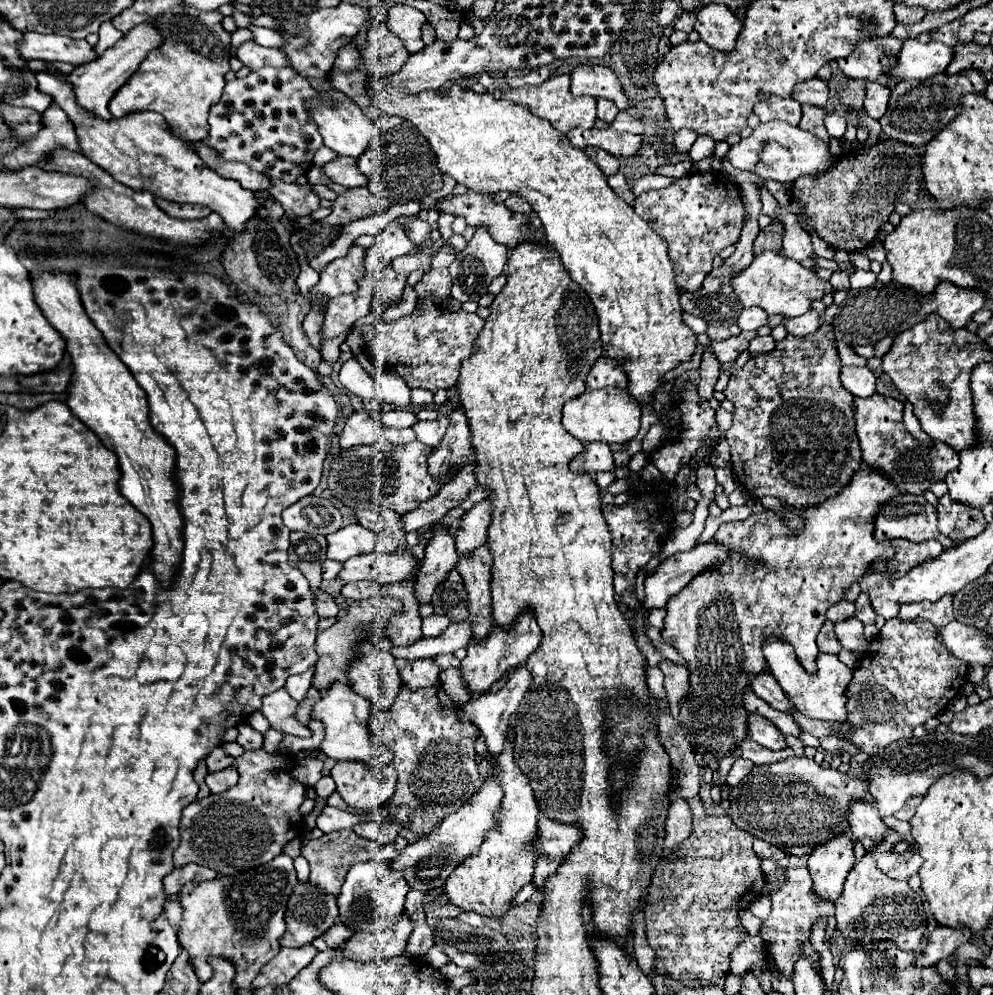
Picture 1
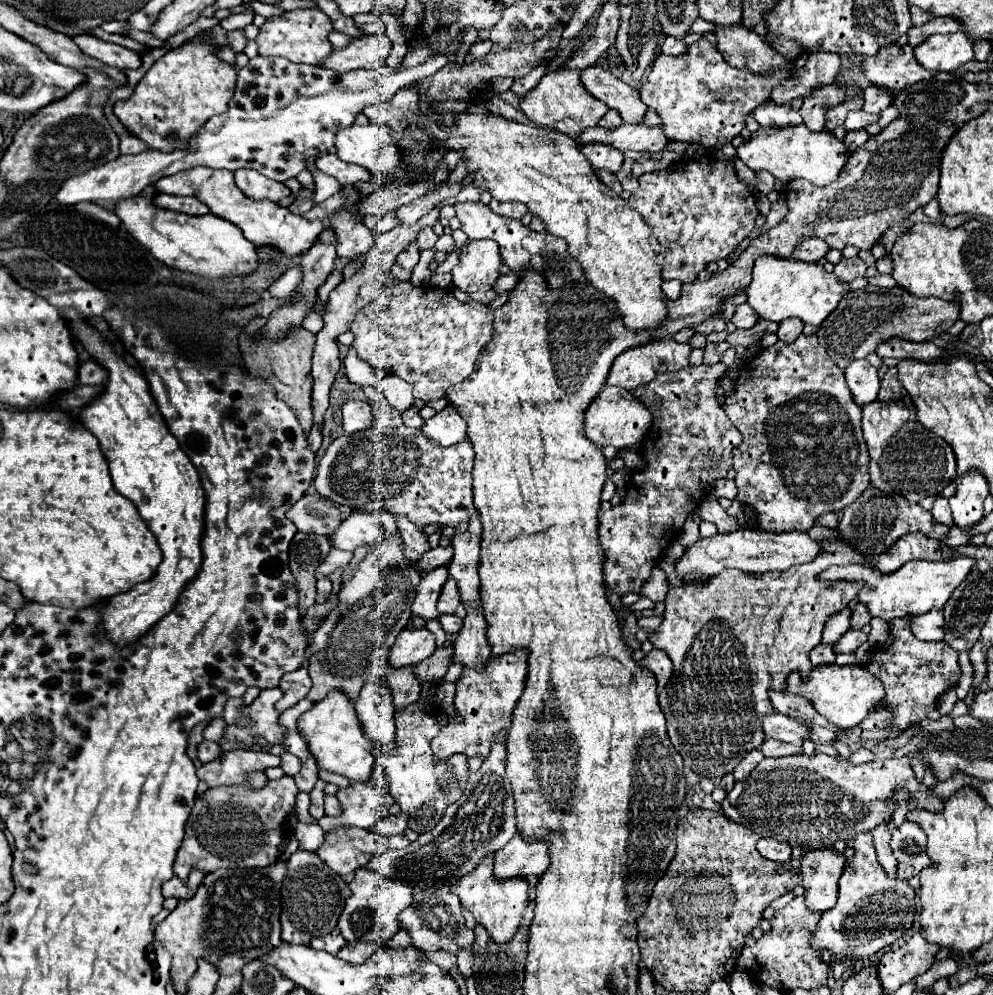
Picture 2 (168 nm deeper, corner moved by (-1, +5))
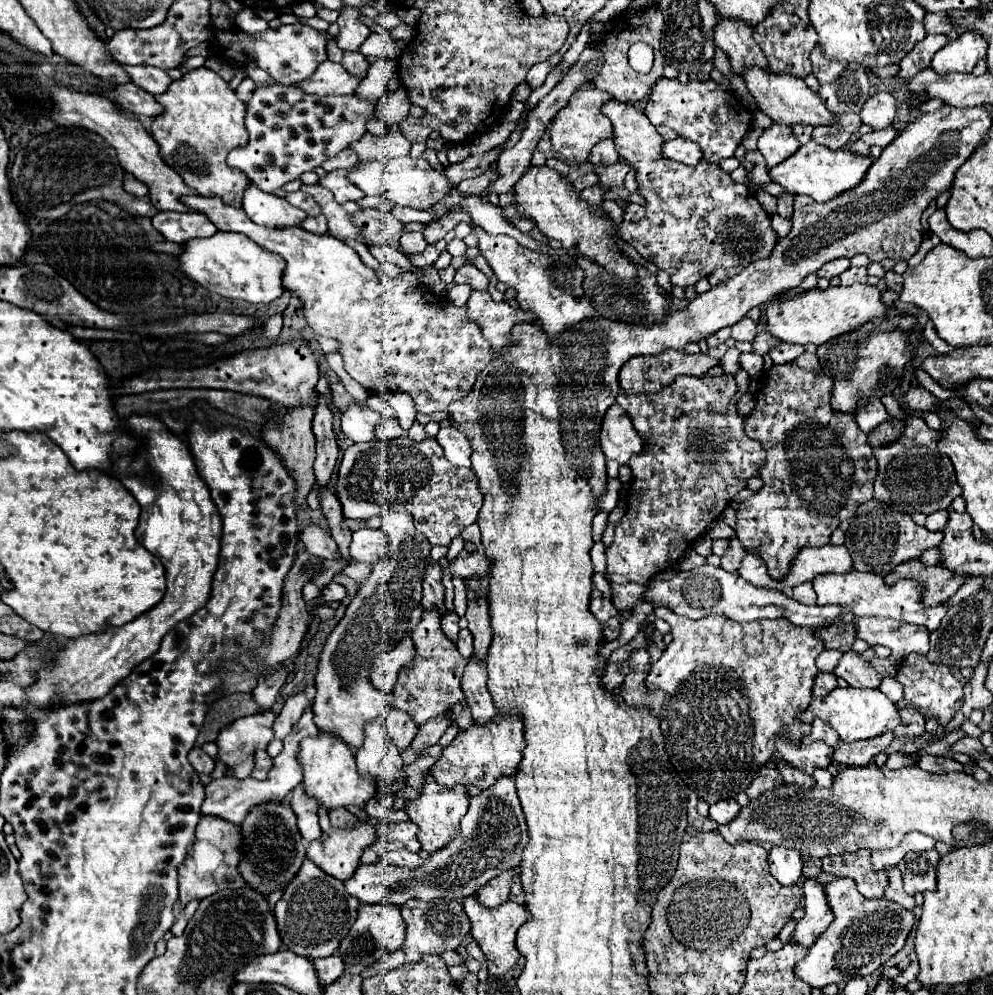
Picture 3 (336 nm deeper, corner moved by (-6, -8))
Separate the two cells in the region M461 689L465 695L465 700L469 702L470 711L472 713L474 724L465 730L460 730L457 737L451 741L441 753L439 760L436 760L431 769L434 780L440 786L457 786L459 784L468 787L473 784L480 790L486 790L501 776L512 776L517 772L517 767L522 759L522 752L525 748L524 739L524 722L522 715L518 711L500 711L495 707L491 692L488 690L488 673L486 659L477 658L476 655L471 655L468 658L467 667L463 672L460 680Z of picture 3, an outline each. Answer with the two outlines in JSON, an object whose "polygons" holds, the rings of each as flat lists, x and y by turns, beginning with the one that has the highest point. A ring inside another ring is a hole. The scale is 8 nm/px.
{"polygons":[[[471,655,460,680,465,700,469,702,473,721,476,724,487,724,497,714,491,692,488,690,488,673,486,659]],[[500,711,493,716,492,720,489,720,487,724,472,724,470,728,460,730,457,737,451,741,441,753,439,760,436,760,431,769,431,773,434,776,434,780,440,786,457,786,459,784,468,787,473,784,480,790,486,790,501,776,512,776,517,772,517,767,522,759,522,752,525,748,524,739,524,722,522,715,518,711]]]}

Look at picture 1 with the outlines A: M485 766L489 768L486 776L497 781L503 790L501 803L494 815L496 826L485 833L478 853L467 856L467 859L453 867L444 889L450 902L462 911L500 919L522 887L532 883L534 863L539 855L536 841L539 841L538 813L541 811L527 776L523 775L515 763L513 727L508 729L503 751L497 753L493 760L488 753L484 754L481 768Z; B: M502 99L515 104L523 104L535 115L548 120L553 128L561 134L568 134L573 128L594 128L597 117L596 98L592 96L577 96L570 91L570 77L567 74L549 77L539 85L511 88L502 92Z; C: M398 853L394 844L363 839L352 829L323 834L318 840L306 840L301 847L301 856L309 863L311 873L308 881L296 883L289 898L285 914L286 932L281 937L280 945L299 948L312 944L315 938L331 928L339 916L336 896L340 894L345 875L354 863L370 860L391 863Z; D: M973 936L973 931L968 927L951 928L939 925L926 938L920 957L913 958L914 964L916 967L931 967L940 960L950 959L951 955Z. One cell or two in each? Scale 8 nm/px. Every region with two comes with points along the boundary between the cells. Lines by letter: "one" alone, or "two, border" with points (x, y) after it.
A: one
B: one
C: two, border (308, 880), (323, 892), (335, 896)
D: one

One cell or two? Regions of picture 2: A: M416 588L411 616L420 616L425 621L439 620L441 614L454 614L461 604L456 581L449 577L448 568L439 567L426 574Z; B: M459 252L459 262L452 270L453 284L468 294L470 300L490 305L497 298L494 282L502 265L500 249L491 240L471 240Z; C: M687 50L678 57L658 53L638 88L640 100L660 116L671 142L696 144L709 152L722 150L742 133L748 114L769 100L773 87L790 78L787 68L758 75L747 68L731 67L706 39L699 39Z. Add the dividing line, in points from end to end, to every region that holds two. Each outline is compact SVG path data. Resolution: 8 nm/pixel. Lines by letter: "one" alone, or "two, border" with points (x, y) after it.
A: two, border (448, 575), (441, 586), (439, 597), (436, 600), (436, 607), (441, 613)
B: one
C: one

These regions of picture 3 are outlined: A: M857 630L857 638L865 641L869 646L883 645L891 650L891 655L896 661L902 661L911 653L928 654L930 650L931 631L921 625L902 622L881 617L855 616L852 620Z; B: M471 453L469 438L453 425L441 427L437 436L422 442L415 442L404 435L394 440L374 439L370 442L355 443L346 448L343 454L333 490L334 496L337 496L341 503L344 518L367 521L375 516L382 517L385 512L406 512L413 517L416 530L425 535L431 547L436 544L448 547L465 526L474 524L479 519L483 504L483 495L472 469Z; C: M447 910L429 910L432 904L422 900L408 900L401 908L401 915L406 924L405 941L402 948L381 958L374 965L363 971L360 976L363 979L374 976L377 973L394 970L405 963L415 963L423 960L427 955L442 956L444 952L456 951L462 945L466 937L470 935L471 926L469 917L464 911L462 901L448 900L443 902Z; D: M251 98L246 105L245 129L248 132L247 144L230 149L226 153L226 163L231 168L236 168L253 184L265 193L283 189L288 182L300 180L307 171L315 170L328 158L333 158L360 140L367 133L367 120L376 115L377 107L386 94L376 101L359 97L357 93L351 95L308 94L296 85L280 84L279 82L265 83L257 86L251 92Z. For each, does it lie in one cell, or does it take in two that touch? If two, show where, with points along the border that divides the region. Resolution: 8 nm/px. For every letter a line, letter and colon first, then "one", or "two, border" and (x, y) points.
A: one
B: two, border (434, 437), (444, 456), (451, 463), (471, 469)
C: one
D: one

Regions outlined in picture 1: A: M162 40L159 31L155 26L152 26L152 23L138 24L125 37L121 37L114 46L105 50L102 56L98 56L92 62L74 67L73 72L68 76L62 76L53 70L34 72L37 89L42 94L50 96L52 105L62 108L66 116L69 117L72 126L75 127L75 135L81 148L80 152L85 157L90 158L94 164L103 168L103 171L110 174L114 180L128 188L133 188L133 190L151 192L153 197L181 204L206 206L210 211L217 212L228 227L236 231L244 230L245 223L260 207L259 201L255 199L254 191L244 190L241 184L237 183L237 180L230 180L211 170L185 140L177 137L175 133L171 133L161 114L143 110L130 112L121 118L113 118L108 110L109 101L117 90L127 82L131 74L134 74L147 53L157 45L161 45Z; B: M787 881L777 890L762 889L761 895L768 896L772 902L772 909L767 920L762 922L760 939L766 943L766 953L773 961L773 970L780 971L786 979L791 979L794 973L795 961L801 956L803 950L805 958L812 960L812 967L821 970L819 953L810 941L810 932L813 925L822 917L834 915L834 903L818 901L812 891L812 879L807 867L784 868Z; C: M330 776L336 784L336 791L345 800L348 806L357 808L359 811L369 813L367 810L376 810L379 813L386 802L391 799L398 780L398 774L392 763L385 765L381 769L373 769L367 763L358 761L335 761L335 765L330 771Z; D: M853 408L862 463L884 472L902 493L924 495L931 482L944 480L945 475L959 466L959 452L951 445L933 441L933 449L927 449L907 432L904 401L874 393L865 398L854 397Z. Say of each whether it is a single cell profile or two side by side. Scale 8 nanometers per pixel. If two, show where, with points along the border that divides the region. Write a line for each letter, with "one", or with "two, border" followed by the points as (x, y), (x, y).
A: two, border (67, 76), (72, 84), (76, 101), (82, 107), (102, 119), (112, 117)
B: one
C: one
D: one

